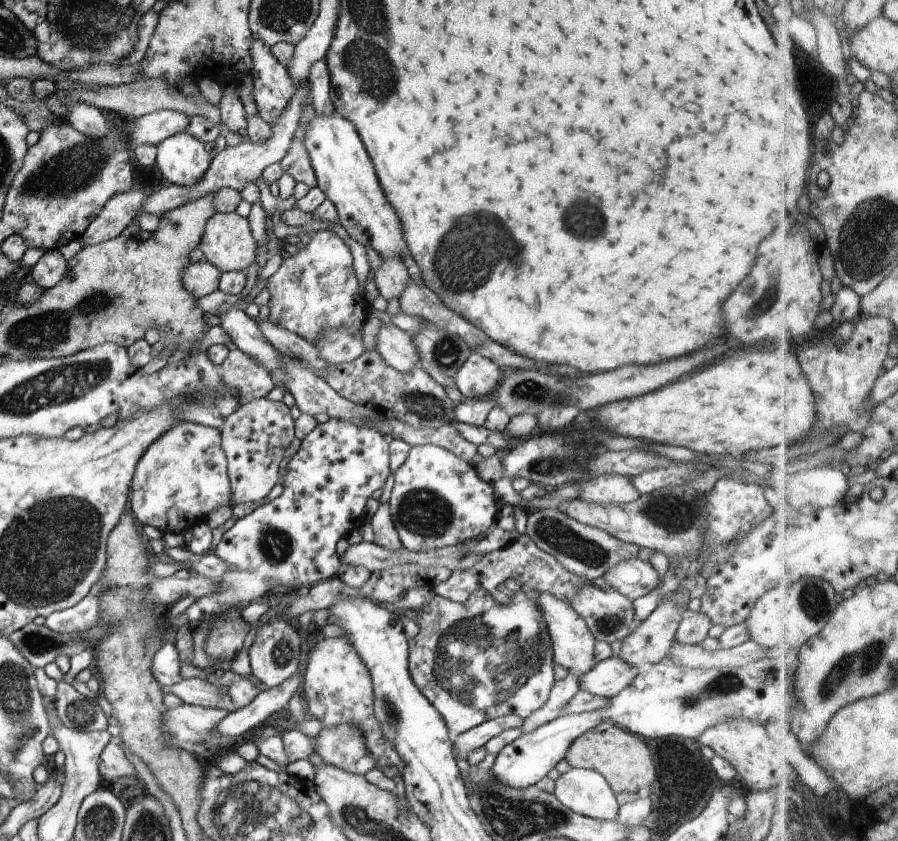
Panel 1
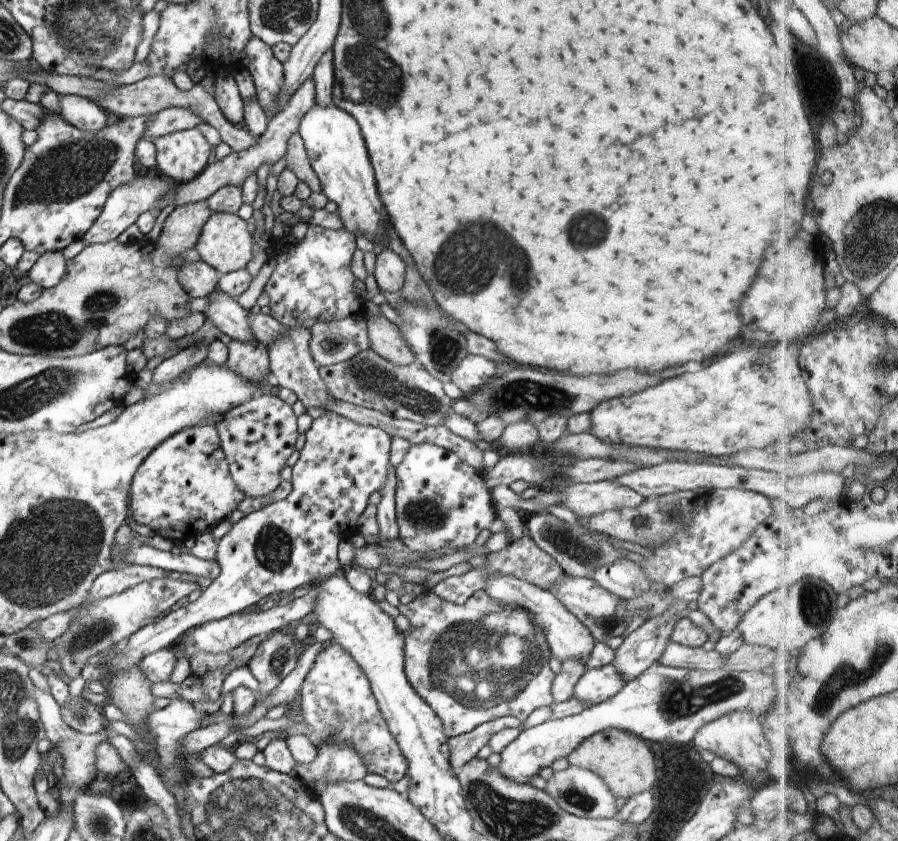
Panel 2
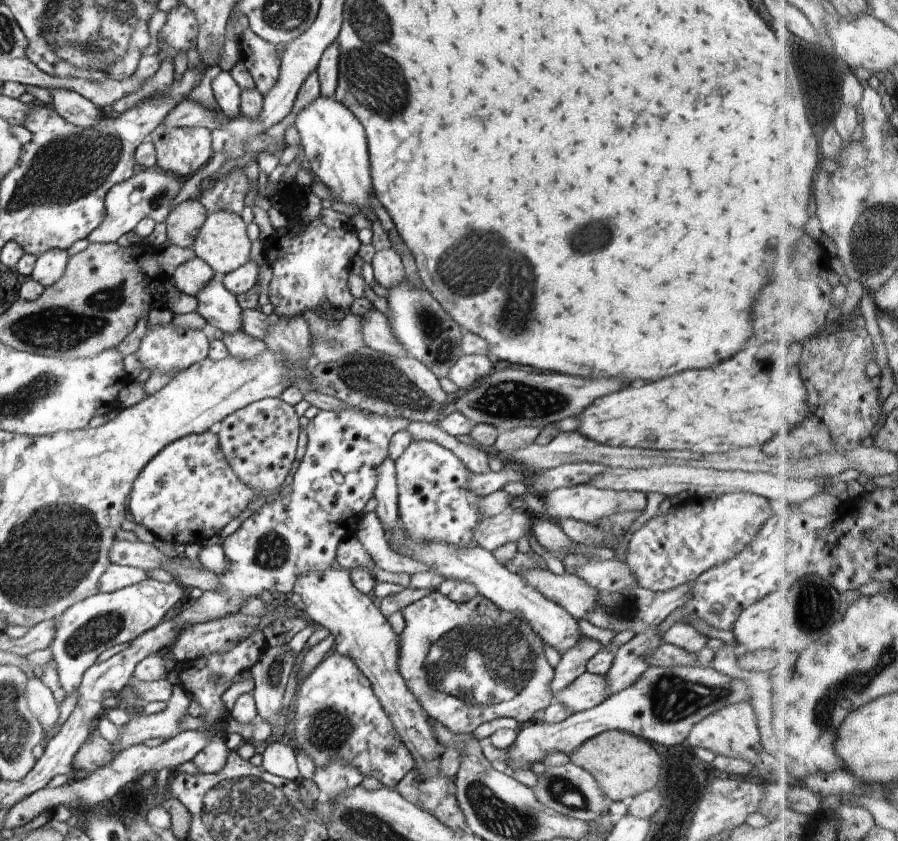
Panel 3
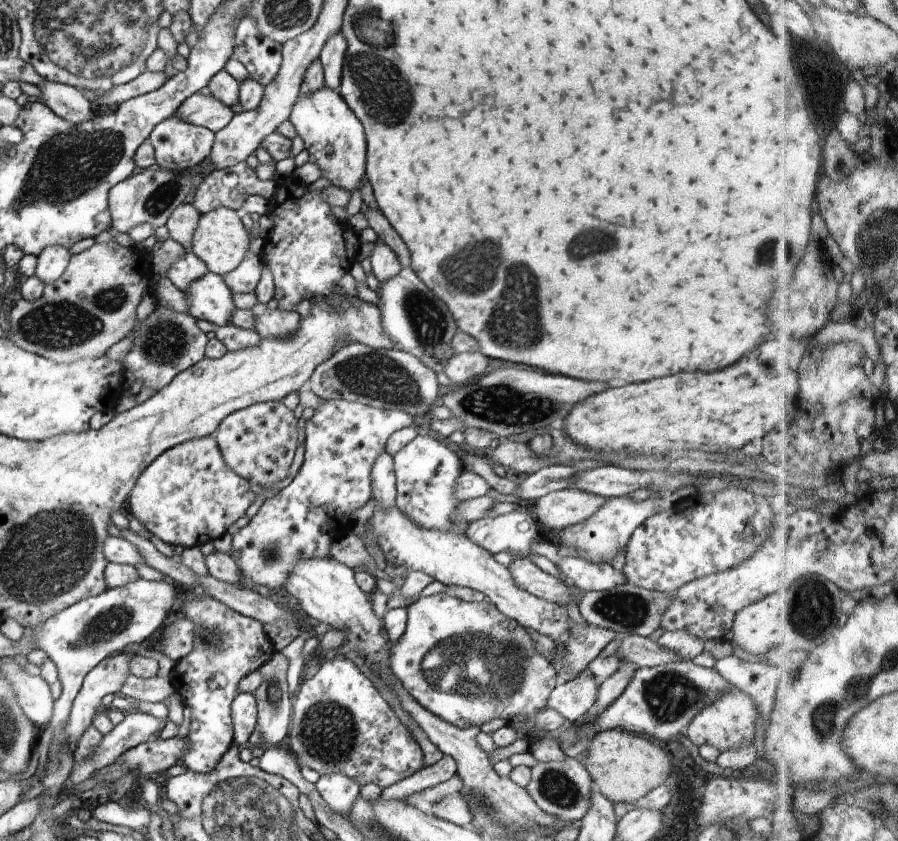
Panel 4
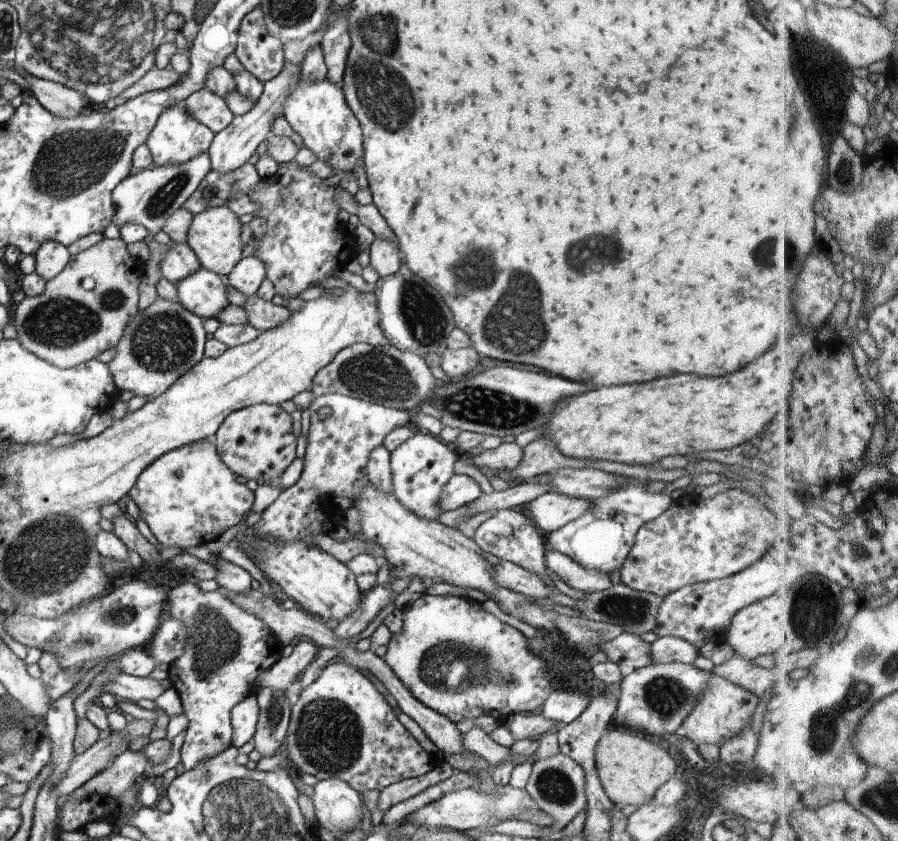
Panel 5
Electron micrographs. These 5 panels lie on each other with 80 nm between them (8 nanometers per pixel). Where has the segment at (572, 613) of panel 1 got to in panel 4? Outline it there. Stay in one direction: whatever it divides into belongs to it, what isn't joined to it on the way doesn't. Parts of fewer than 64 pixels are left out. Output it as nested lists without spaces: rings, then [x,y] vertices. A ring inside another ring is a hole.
[[[396,506],[382,511],[375,508],[368,524],[383,551],[388,573],[402,571],[405,576],[410,570],[422,571],[445,585],[470,587],[480,591],[485,598],[499,608],[502,614],[516,620],[527,629],[536,630],[552,639],[556,645],[571,642],[571,622],[566,606],[534,596],[520,588],[508,567],[498,563],[494,555],[485,548],[474,544],[465,534],[455,535],[434,529],[423,529],[405,517]]]

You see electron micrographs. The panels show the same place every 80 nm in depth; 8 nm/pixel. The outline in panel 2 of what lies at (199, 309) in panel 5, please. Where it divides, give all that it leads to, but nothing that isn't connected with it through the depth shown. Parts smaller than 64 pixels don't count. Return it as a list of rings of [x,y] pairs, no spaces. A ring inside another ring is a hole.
[[[216,290],[208,296],[209,305],[203,312],[224,334],[234,341],[258,345],[249,323],[249,311],[239,305],[236,299]]]

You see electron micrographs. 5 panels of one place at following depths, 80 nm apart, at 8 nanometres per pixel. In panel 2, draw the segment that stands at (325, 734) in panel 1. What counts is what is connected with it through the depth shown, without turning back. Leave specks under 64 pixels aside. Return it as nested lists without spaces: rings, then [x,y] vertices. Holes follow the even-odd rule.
[[[322,743],[316,758],[307,765],[296,764],[294,774],[305,782],[316,779],[327,781],[355,781],[367,775],[367,768],[356,749],[342,743]]]

